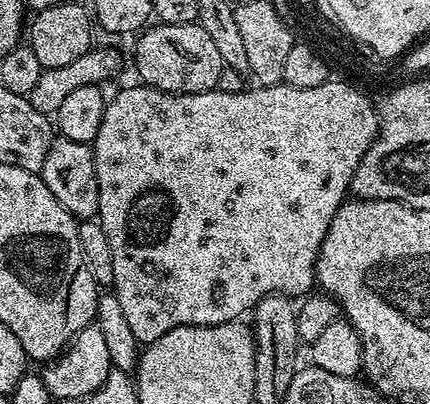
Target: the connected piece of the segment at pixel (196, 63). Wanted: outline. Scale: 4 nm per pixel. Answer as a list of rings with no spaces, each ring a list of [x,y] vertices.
[[[197,22],[193,24],[155,23],[147,27],[138,38],[138,45],[134,48],[134,68],[142,79],[139,81],[145,87],[155,88],[161,92],[212,92],[217,89],[224,65],[220,58],[220,50],[216,50],[208,30],[204,30],[201,24]]]

